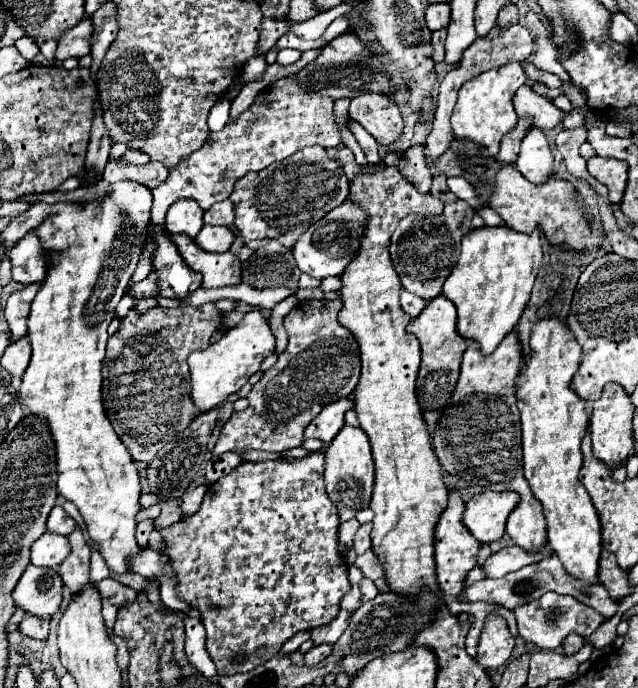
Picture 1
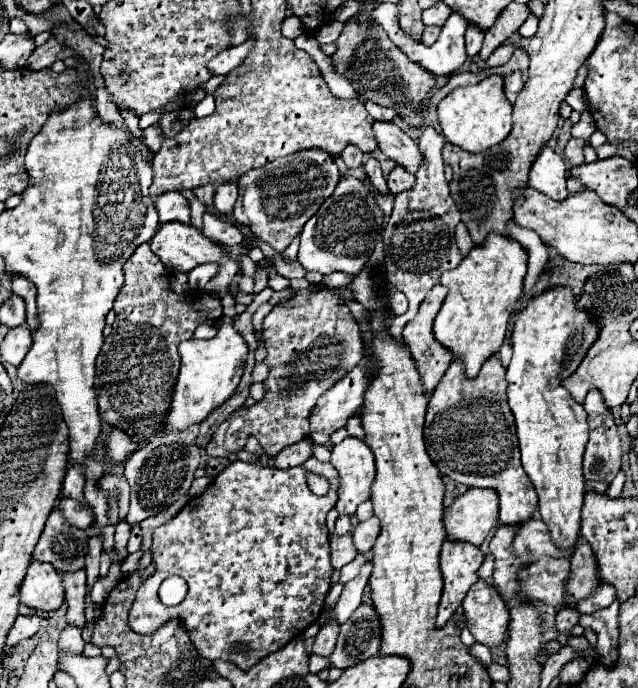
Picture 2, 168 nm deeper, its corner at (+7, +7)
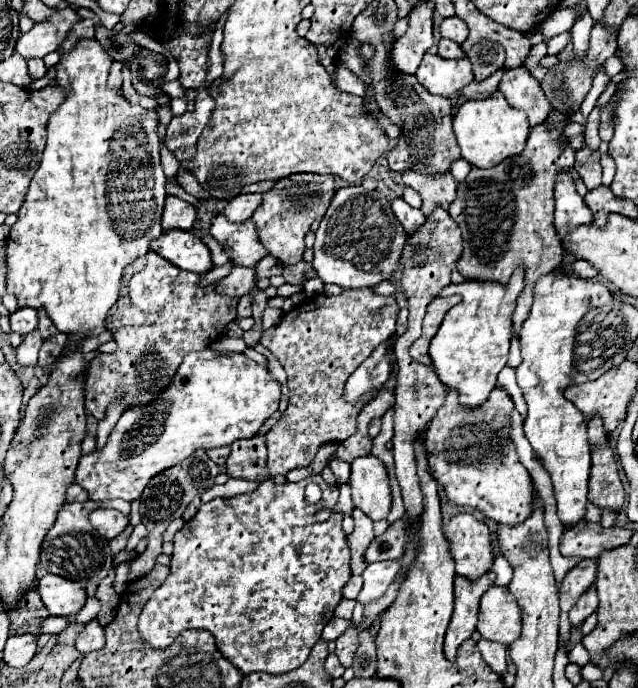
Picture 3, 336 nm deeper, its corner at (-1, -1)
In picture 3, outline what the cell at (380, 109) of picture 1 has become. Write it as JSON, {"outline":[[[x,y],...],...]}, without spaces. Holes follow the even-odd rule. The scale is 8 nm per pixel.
{"outline":[[[402,173],[402,181],[420,193],[424,217],[428,217],[436,207],[448,211],[450,203],[456,199],[456,181],[452,175],[426,177],[422,173]]]}

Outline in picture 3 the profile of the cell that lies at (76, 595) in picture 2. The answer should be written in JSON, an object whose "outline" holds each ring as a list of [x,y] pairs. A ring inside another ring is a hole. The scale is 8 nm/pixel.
{"outline":[[[92,619],[90,623],[84,625],[82,633],[78,635],[78,639],[76,639],[76,649],[78,649],[82,655],[86,655],[86,653],[92,653],[92,651],[102,649],[104,643],[106,643],[106,639],[104,639],[104,629],[100,627],[100,623],[98,623],[96,619]]]}

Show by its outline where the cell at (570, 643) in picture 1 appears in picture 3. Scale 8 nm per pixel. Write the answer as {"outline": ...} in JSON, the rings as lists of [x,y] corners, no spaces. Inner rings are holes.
{"outline":[[[590,585],[588,591],[582,593],[578,603],[570,611],[570,621],[572,625],[580,625],[588,615],[592,615],[598,609],[598,595],[596,595],[596,585]]]}

